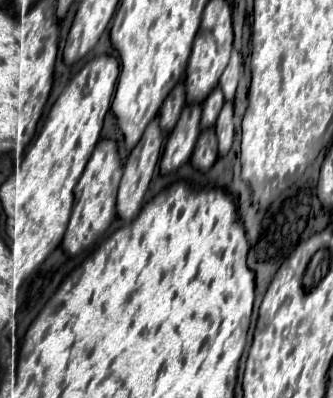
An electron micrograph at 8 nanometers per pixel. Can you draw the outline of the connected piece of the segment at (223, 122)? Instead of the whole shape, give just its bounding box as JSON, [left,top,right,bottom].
[215,102,233,156]

